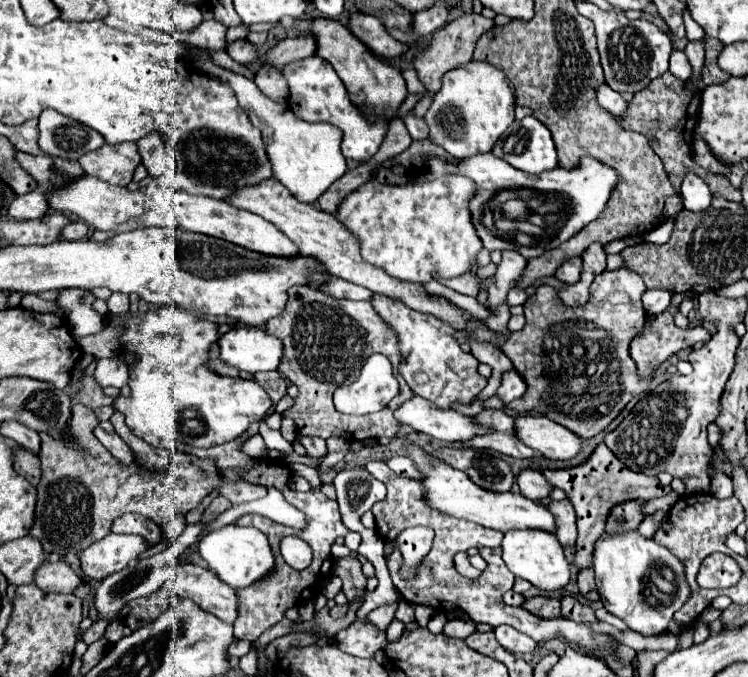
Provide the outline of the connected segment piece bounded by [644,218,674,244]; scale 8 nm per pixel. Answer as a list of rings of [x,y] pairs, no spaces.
[[[674,218],[666,220],[664,224],[660,224],[656,230],[652,230],[650,234],[644,236],[646,242],[652,242],[652,244],[666,244],[666,240],[670,240],[670,232],[674,230]]]

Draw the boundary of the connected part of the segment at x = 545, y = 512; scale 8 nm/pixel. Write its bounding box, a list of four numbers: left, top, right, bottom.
[404,442,556,532]

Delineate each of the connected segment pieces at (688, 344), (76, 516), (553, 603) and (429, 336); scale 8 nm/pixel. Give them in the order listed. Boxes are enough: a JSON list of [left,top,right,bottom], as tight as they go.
[[630,312,712,378],[30,404,266,556],[522,596,562,618],[372,294,486,408]]

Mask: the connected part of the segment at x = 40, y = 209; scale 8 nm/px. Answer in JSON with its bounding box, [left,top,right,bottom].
[8,190,48,220]

